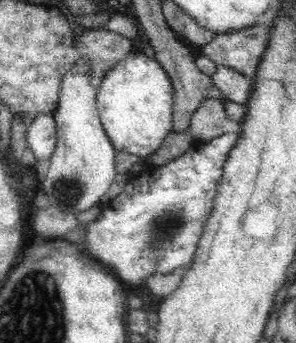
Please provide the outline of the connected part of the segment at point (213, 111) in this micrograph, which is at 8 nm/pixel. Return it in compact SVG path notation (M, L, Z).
M205 98L201 106L193 113L187 131L195 143L205 143L215 135L222 134L226 123L227 118L221 100Z

